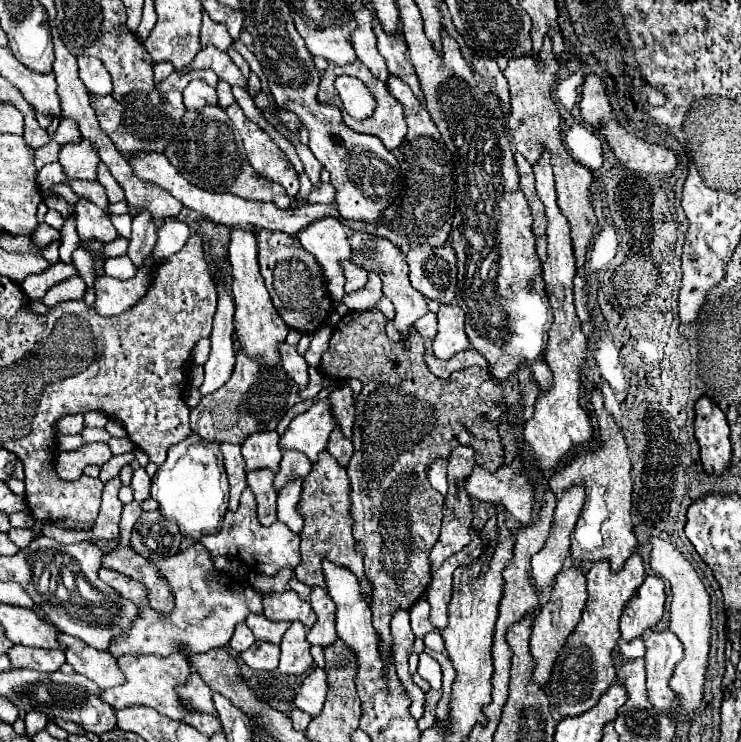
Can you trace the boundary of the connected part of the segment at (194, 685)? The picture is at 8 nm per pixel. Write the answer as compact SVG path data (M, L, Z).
M192 672L188 684L178 686L176 692L184 700L184 704L188 704L188 708L196 708L200 712L208 712L216 716L214 702L212 702L212 690L208 688L208 684L204 684L204 680L200 680L200 676L196 676L196 672Z

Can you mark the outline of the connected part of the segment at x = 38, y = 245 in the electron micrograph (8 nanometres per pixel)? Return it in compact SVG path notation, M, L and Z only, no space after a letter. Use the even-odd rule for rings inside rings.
M40 222L36 226L36 232L32 232L30 240L34 244L34 250L40 252L40 250L48 248L52 242L58 242L58 230L54 230L52 226L48 226L46 222Z

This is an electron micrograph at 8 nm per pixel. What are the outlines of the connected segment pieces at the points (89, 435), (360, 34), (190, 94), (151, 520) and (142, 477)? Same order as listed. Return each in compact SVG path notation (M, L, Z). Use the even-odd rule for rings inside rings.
M84 428L82 438L84 442L90 444L90 442L108 442L112 436L104 428Z
M362 8L354 12L356 30L350 36L350 44L356 50L356 56L366 64L366 68L382 82L388 80L388 68L384 64L384 58L380 56L376 48L376 36L372 30L372 12L368 8Z
M192 80L186 88L184 88L184 104L186 108L192 110L200 110L206 104L218 104L218 96L216 90L210 88L204 80Z
M142 512L134 524L130 546L138 554L158 560L160 556L174 556L180 550L182 534L174 522L164 520L164 516L154 512Z
M138 468L138 470L134 472L132 490L134 490L134 500L140 502L140 504L150 498L150 478L148 478L148 474L146 474L144 468Z

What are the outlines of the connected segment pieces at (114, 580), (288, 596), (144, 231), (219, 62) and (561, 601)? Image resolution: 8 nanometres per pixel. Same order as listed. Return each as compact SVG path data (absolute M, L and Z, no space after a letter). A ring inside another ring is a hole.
M100 568L100 580L110 584L120 596L136 602L136 604L142 604L146 600L146 588L144 584L116 572L116 570L110 570L110 568Z
M286 590L282 594L266 594L264 614L270 620L300 620L308 628L316 622L316 614L310 604L306 600L300 600L294 590Z
M140 212L134 220L132 220L132 236L130 236L130 244L128 244L128 258L136 264L136 268L140 268L144 264L144 260L148 256L152 256L154 244L156 244L158 236L156 236L156 228L152 224L152 218L148 216L148 212Z
M206 46L202 48L196 58L192 60L192 64L188 64L188 70L202 70L202 68L210 68L218 74L220 80L226 80L228 84L236 84L246 88L246 78L242 76L242 72L238 70L238 66L230 60L230 56L222 50L218 50L216 46Z
M566 566L560 570L560 574L556 576L556 582L552 584L552 590L548 592L546 602L542 604L538 616L534 618L532 624L532 638L530 638L530 652L536 660L536 668L534 668L534 680L546 688L548 680L550 680L550 672L552 672L552 664L556 662L556 656L560 652L560 648L564 646L566 638L570 636L570 632L576 628L576 624L580 622L582 610L584 610L584 602L586 602L586 576L580 568L574 566Z

